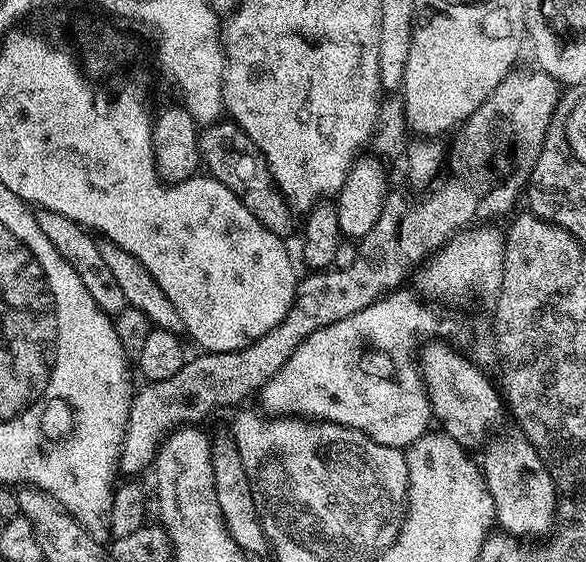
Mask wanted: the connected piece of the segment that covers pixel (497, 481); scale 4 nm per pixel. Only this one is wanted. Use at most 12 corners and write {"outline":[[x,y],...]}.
{"outline":[[516,436],[482,454],[498,529],[550,535],[557,491]]}

